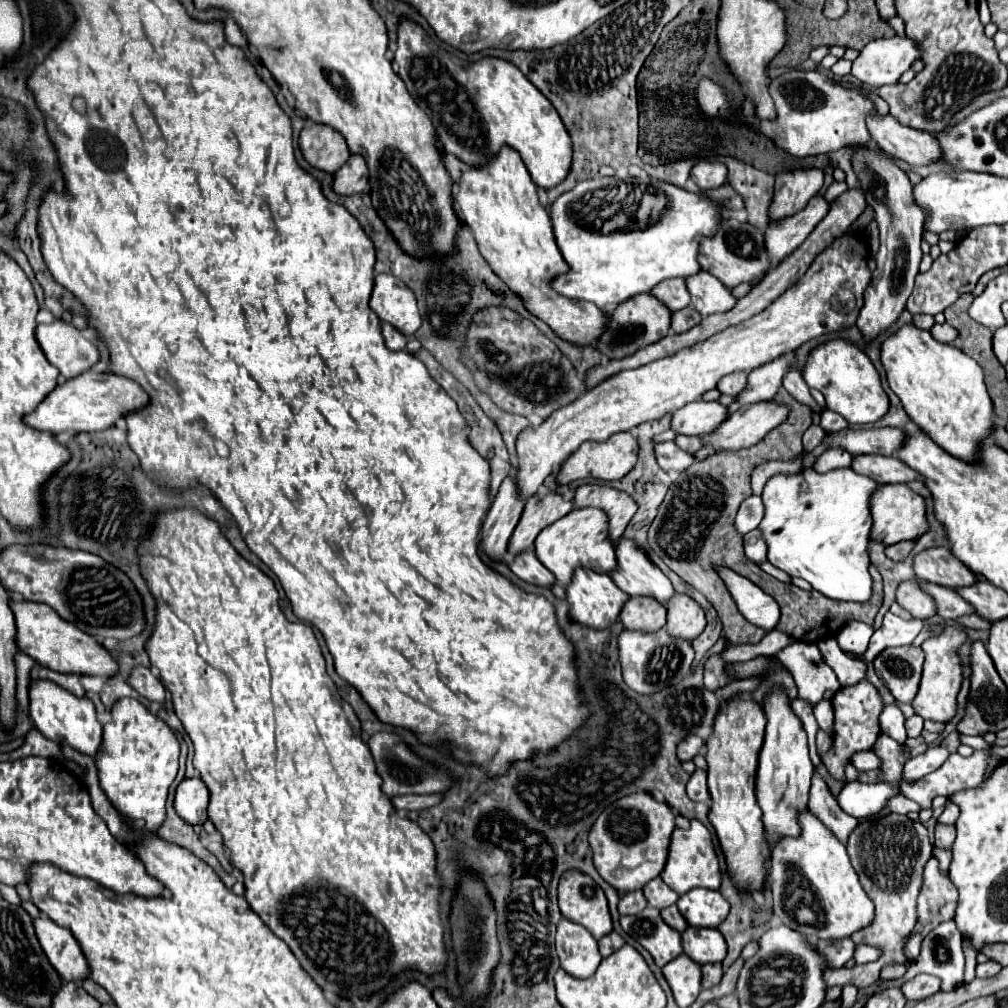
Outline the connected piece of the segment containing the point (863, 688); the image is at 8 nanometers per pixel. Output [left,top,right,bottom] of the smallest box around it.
[822,680,884,778]

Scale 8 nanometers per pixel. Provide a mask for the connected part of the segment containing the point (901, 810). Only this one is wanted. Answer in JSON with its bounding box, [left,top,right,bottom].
[886,794,921,815]

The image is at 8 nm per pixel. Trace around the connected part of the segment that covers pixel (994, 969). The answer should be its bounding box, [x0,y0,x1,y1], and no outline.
[976,960,1002,978]

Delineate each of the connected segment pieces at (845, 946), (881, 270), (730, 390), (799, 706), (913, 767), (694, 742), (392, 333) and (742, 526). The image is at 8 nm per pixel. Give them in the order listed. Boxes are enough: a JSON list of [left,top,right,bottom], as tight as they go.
[[816,938,854,968],[850,146,924,340],[716,372,748,396],[792,698,820,766],[904,744,950,780],[678,734,704,760],[380,322,408,350],[736,496,764,534]]

